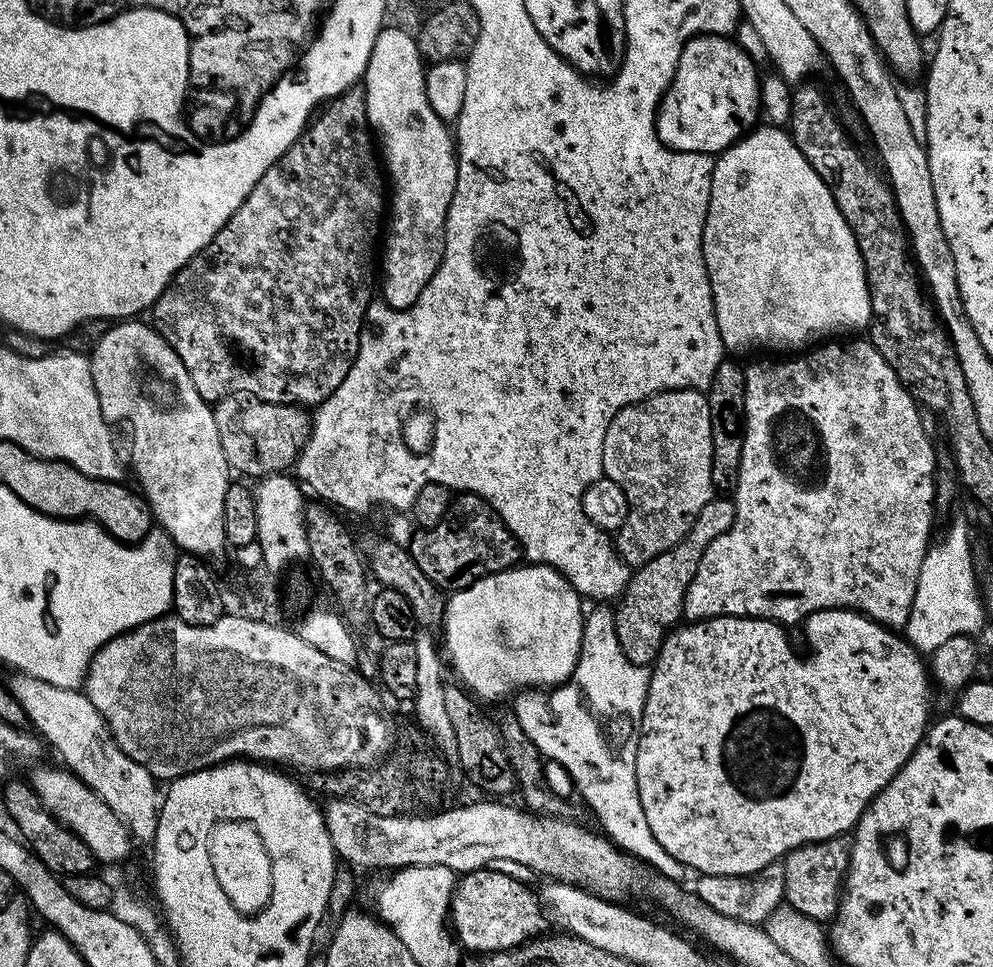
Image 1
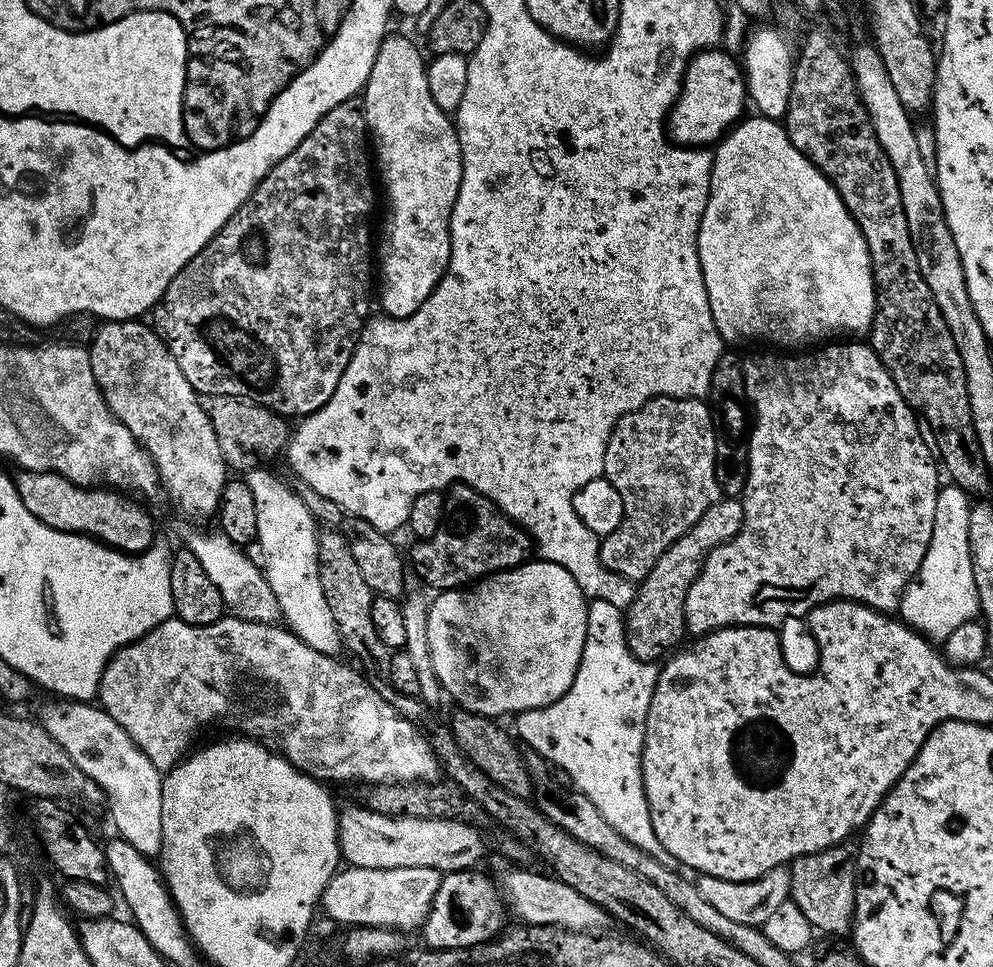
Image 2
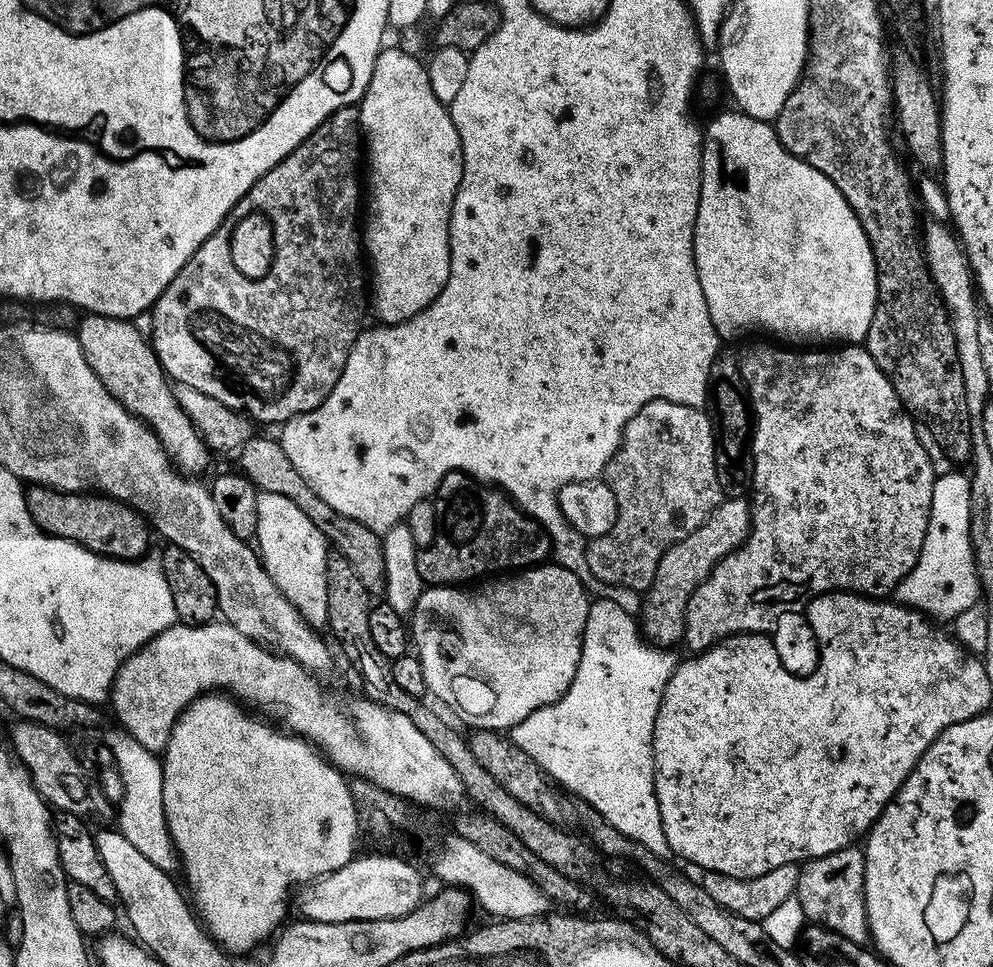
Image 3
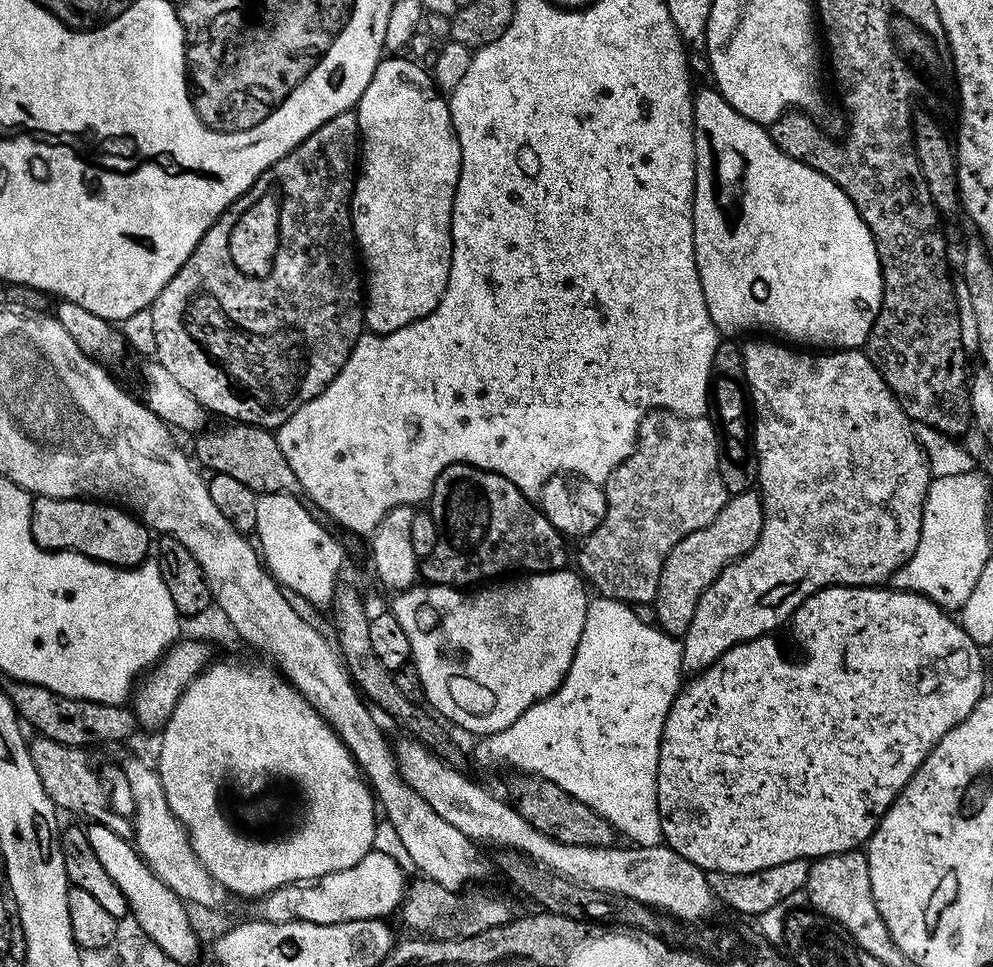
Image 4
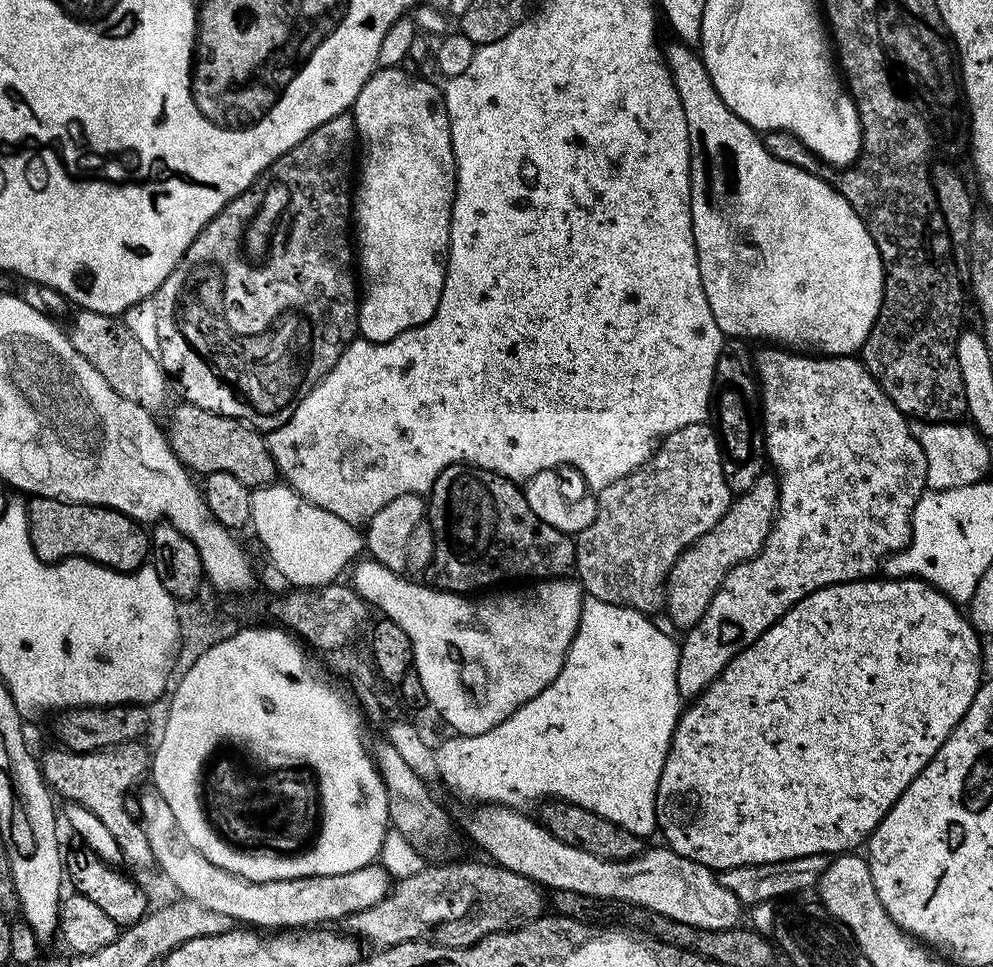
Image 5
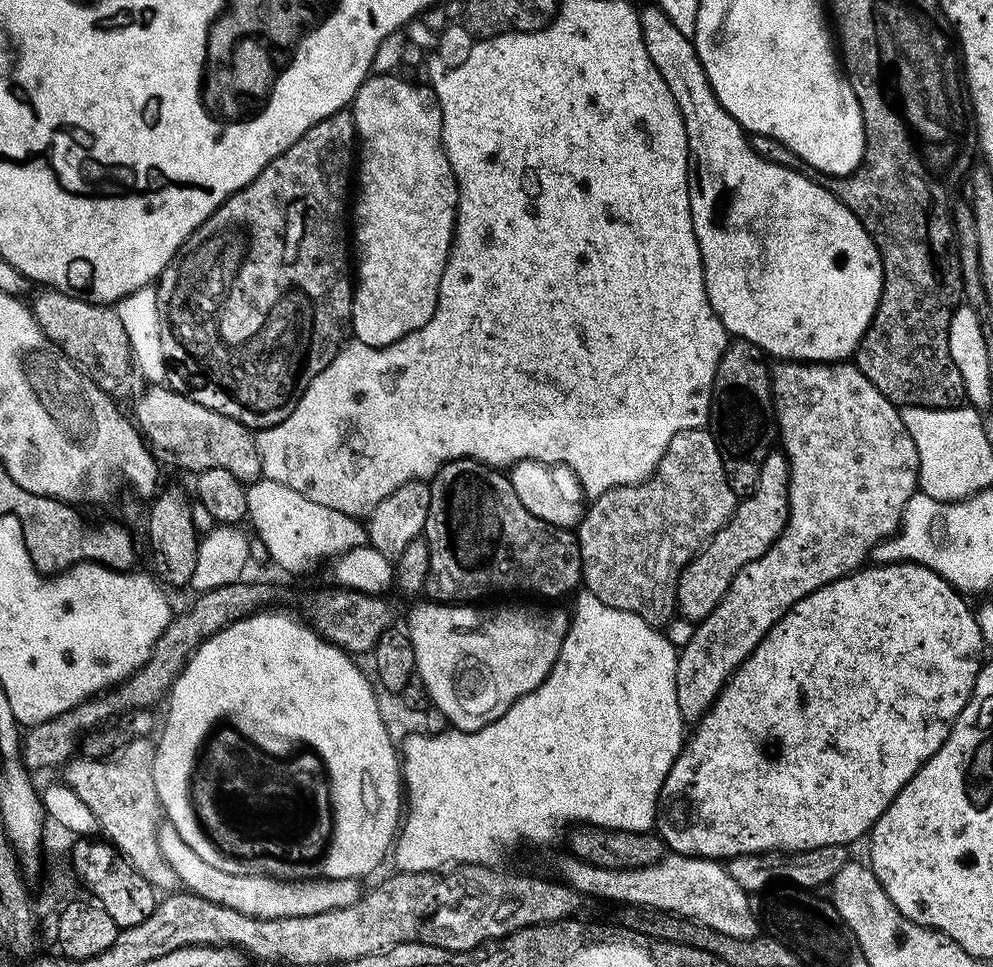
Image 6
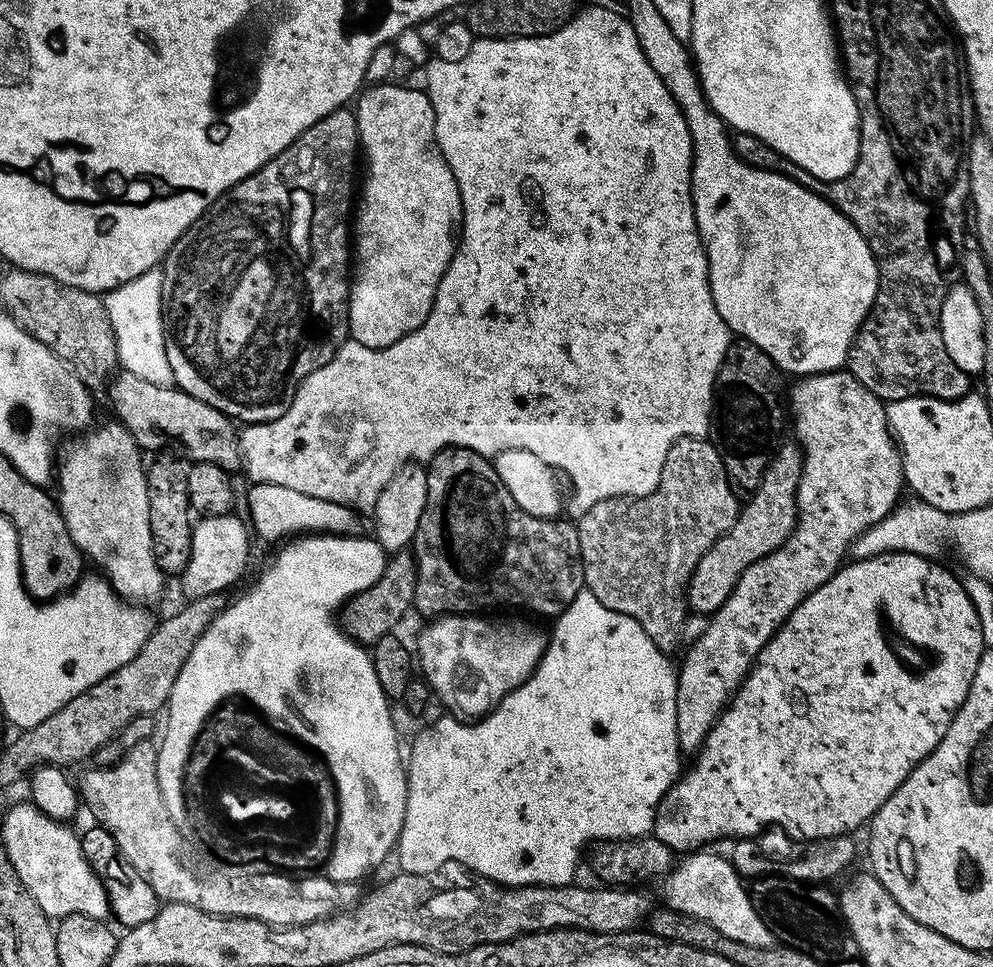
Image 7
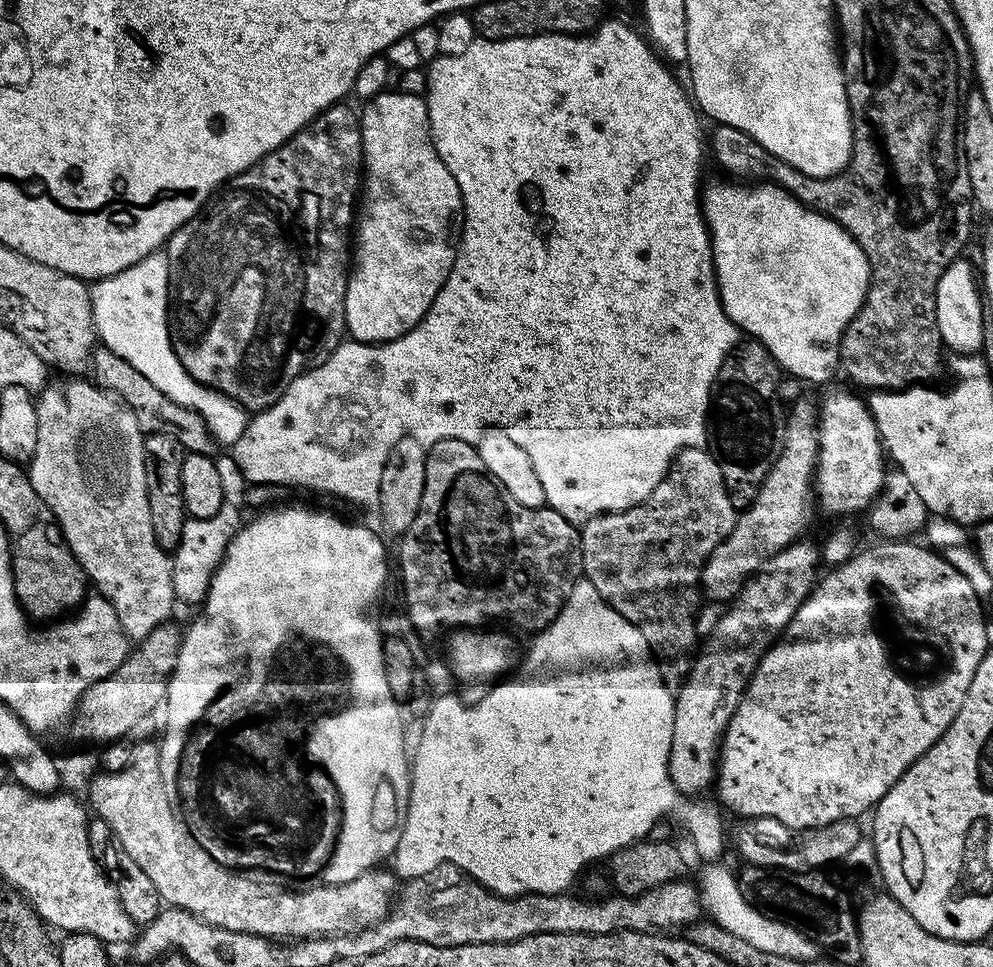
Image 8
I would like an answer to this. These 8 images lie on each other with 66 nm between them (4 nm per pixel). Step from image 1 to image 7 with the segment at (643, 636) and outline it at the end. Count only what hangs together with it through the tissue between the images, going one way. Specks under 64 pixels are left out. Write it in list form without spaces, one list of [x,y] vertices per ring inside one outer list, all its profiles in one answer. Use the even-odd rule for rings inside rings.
[[[784,442],[777,447],[758,486],[747,497],[748,504],[746,500],[737,514],[734,526],[730,526],[730,530],[702,554],[698,566],[694,566],[694,574],[690,574],[688,583],[688,607],[693,613],[709,617],[717,612],[722,602],[730,598],[734,586],[738,586],[738,578],[742,578],[746,566],[754,566],[758,558],[774,554],[774,550],[790,538],[796,525],[796,491],[804,465],[804,453],[800,451],[799,443],[791,443]]]

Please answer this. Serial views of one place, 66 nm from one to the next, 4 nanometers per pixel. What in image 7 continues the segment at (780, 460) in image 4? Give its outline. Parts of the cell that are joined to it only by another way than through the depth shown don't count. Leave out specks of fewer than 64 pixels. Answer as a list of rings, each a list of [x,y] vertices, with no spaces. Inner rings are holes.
[[[847,370],[814,373],[811,376],[799,377],[795,382],[797,384],[793,386],[787,403],[790,405],[791,427],[792,424],[796,427],[797,437],[795,436],[795,439],[799,443],[800,451],[804,453],[804,465],[796,491],[796,525],[790,538],[786,538],[786,542],[782,542],[782,546],[778,546],[778,550],[774,550],[774,554],[766,554],[766,558],[758,558],[758,562],[754,562],[754,566],[746,566],[742,578],[738,578],[738,586],[734,586],[730,598],[726,598],[726,602],[722,602],[718,611],[708,617],[705,633],[693,644],[687,645],[686,652],[688,653],[685,654],[684,661],[678,664],[676,674],[676,743],[681,753],[695,754],[699,752],[706,742],[706,734],[710,734],[714,722],[724,713],[724,709],[732,701],[734,693],[739,690],[740,683],[748,677],[748,672],[756,660],[756,655],[762,650],[762,646],[766,646],[766,642],[770,642],[772,635],[784,625],[786,618],[802,601],[810,594],[814,594],[814,590],[818,590],[818,586],[826,583],[841,568],[848,556],[848,547],[854,542],[854,538],[858,538],[866,530],[870,530],[872,526],[882,522],[897,508],[902,500],[900,491],[905,491],[906,488],[904,460],[900,456],[900,448],[897,446],[895,438],[892,437],[892,431],[888,425],[885,401],[879,400],[874,393],[866,390],[866,386],[862,386],[862,382],[858,382],[858,378],[854,378],[852,373]]]

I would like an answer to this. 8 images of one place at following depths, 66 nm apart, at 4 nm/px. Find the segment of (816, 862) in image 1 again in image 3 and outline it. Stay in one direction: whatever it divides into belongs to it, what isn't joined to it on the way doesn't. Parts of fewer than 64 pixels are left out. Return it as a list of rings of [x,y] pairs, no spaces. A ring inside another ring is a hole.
[[[849,846],[834,850],[834,854],[822,854],[822,858],[803,861],[800,864],[795,896],[801,903],[805,921],[821,924],[823,928],[850,938],[855,944],[869,943],[868,919],[864,905],[863,847]]]

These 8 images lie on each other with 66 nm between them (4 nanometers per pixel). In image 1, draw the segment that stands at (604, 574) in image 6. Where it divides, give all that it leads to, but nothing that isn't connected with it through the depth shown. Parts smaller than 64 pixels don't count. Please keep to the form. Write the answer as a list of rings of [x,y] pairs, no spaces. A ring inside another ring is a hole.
[[[675,388],[669,392],[655,392],[653,396],[648,396],[644,400],[638,401],[637,404],[626,406],[614,414],[610,426],[606,426],[606,438],[602,438],[602,466],[604,467],[604,476],[610,482],[618,482],[622,486],[622,494],[626,494],[628,503],[628,513],[626,522],[614,534],[614,547],[616,552],[622,557],[629,569],[635,570],[641,568],[646,562],[658,558],[666,550],[670,550],[694,526],[698,518],[698,513],[702,511],[702,506],[714,498],[714,489],[712,486],[712,475],[710,474],[710,462],[712,461],[712,431],[710,430],[710,406],[708,397],[699,388]]]

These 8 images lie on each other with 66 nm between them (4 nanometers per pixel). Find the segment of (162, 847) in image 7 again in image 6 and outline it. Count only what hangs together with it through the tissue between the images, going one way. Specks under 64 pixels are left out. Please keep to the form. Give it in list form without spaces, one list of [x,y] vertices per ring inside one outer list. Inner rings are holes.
[[[140,736],[134,742],[107,756],[104,760],[73,758],[63,765],[63,783],[68,785],[90,810],[96,819],[96,827],[115,846],[138,874],[146,878],[157,890],[172,890],[178,881],[170,862],[162,856],[158,834],[162,823],[162,809],[158,790],[154,790],[155,743],[148,736]]]

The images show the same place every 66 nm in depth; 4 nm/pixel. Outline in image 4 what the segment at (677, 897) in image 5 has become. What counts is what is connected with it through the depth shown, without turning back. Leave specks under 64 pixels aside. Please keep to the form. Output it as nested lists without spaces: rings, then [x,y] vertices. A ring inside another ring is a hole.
[[[407,738],[400,745],[396,744],[396,765],[400,767],[400,776],[407,784],[436,811],[450,826],[462,830],[470,839],[479,842],[481,845],[493,844],[496,850],[507,850],[527,856],[533,864],[540,864],[542,867],[555,872],[574,883],[580,883],[584,887],[593,890],[606,891],[610,895],[622,895],[626,898],[634,898],[643,904],[649,904],[651,908],[657,909],[677,921],[704,920],[715,908],[718,908],[716,896],[710,890],[708,878],[704,869],[694,866],[682,854],[678,854],[673,848],[657,846],[654,848],[642,848],[639,846],[613,846],[610,848],[591,848],[590,846],[570,846],[542,834],[542,830],[534,830],[530,822],[507,799],[499,800],[492,792],[487,792],[480,784],[475,784],[468,776],[460,773],[459,767],[453,766],[447,760],[441,760],[431,748],[417,742],[415,739]]]

